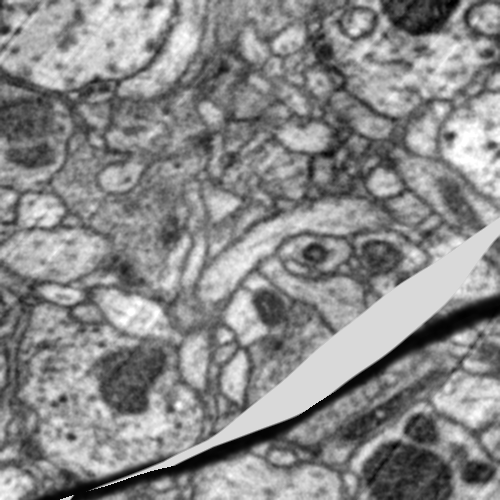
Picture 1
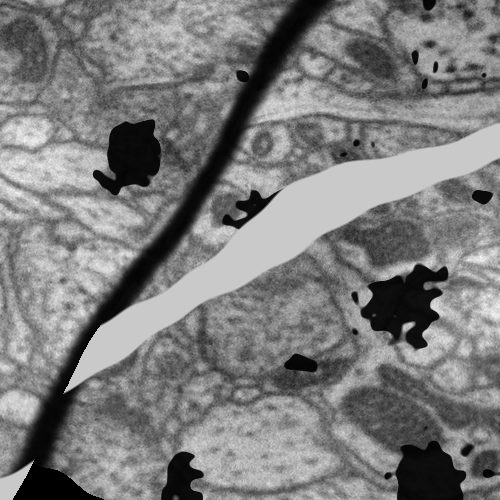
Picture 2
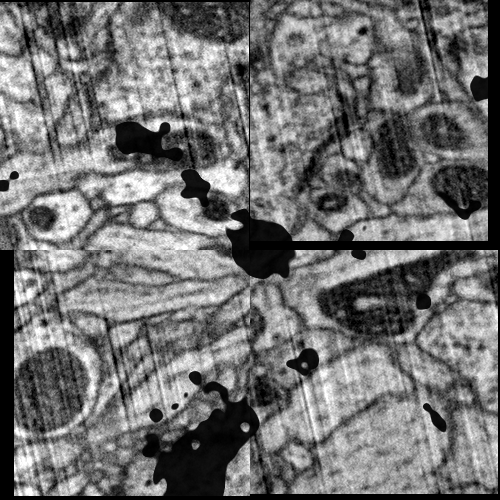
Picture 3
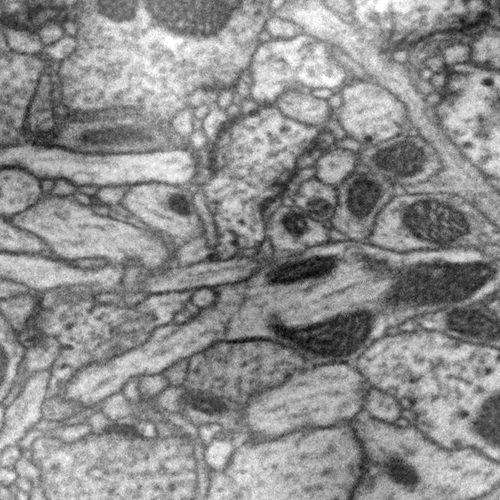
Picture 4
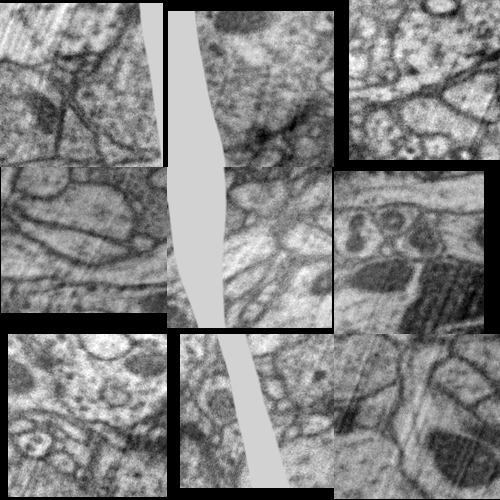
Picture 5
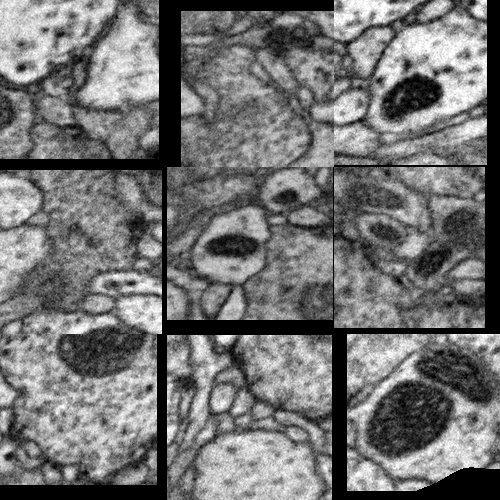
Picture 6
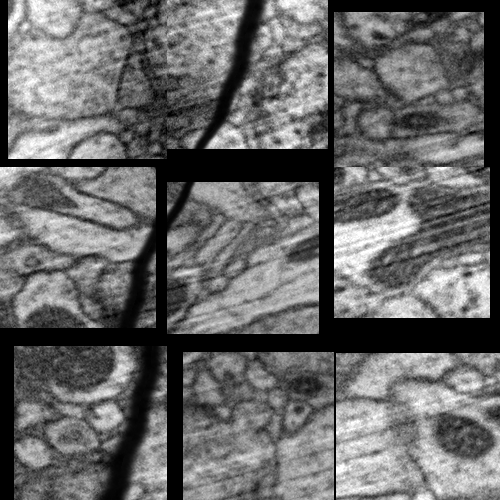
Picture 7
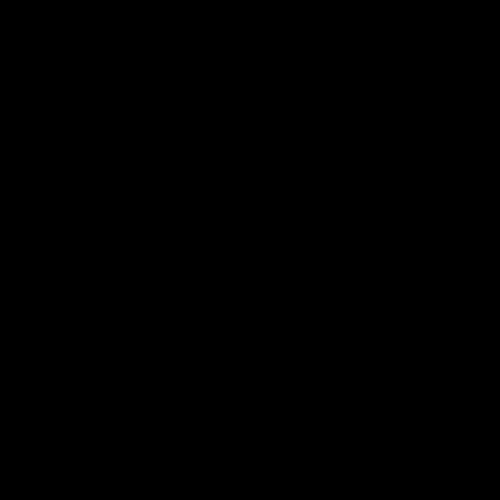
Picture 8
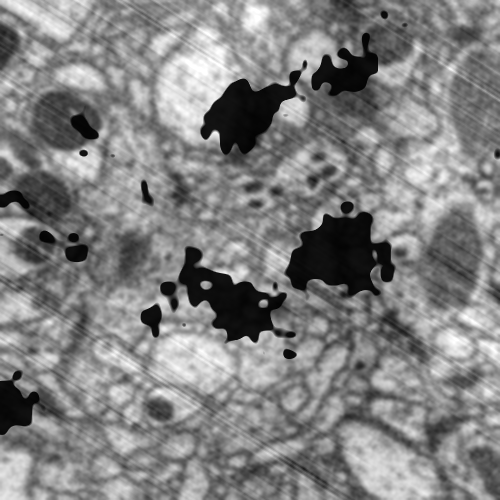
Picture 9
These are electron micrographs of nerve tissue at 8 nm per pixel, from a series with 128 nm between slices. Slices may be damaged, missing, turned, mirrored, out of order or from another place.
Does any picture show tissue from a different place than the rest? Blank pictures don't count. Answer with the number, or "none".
9

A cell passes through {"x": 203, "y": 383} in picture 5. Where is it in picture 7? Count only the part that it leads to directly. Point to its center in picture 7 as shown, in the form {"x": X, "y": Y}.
{"x": 227, "y": 366}

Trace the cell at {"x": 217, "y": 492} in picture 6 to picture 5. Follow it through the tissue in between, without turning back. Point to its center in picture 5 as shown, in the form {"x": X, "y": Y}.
{"x": 346, "y": 478}

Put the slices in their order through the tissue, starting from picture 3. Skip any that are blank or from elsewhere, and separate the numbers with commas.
3, 4, 7, 5, 2, 1, 6

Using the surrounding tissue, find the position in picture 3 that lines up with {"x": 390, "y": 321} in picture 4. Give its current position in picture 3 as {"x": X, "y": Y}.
{"x": 441, "y": 295}

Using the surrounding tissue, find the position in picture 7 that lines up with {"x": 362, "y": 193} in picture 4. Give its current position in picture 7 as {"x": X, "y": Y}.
{"x": 405, "y": 154}

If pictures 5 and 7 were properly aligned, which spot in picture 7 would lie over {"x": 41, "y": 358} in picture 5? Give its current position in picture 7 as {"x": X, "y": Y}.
{"x": 83, "y": 319}

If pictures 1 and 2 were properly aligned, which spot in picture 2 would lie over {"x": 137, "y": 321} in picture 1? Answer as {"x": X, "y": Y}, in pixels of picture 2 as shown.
{"x": 129, "y": 240}

